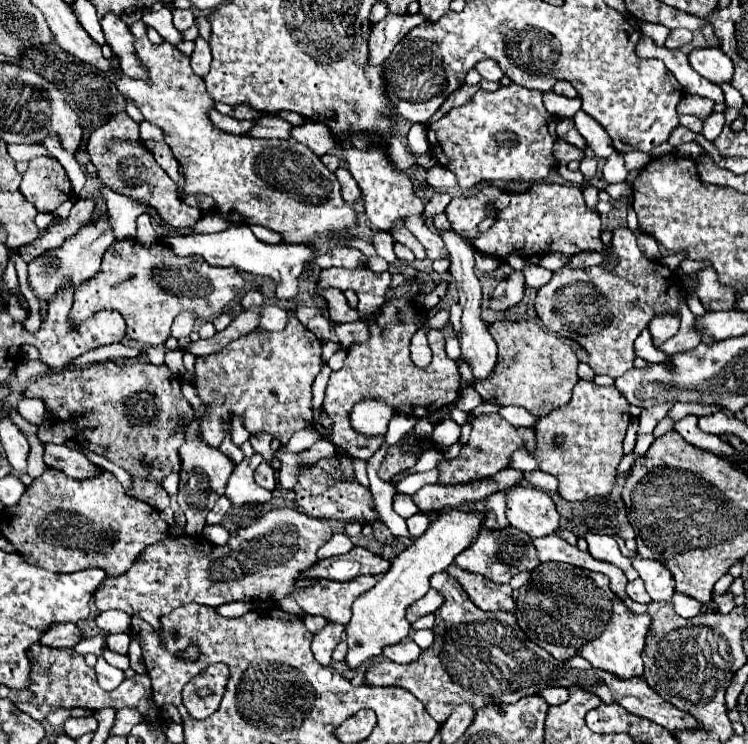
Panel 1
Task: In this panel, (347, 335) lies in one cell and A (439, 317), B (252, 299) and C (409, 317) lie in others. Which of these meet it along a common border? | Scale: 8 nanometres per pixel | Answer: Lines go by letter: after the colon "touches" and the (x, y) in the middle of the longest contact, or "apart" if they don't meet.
A: apart
B: apart
C: touches (368, 334)

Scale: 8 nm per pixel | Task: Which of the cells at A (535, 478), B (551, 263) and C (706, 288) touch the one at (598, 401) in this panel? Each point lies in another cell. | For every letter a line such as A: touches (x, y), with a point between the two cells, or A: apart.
A: touches (552, 475)
B: apart
C: apart

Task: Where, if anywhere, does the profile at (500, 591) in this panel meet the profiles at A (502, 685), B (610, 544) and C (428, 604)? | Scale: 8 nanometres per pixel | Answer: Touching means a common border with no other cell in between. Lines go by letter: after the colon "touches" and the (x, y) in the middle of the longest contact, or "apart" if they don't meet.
A: touches (471, 599)
B: apart
C: apart

